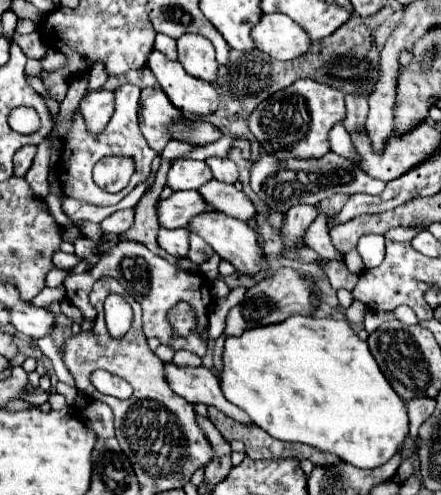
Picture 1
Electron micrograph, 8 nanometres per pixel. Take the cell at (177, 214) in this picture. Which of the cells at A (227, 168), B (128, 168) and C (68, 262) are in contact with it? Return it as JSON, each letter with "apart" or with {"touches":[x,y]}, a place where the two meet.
{"A":"apart","B":"apart","C":"apart"}

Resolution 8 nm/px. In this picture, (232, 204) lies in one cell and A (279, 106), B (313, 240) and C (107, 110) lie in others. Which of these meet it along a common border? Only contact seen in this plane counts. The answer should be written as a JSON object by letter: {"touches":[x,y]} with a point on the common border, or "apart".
{"A":"apart","B":"apart","C":"apart"}

